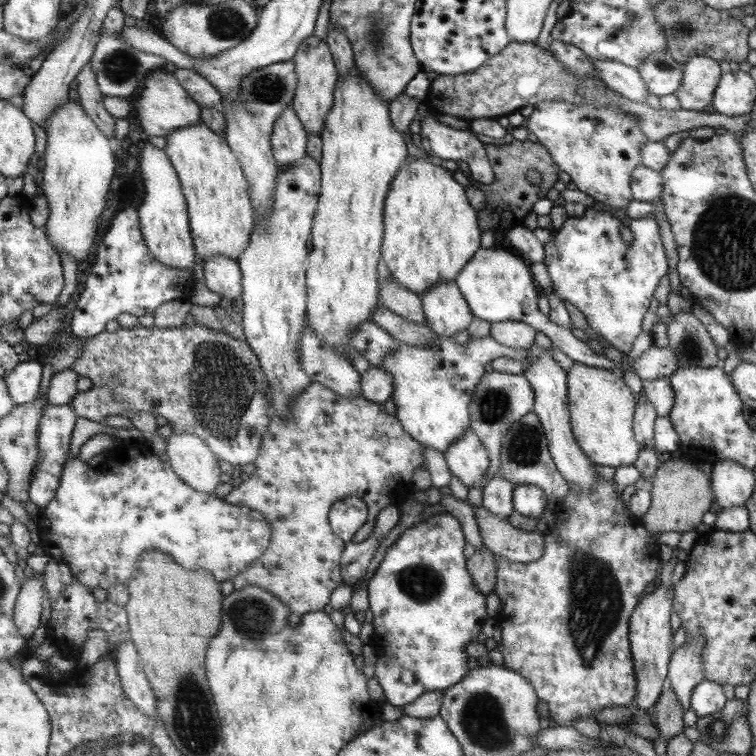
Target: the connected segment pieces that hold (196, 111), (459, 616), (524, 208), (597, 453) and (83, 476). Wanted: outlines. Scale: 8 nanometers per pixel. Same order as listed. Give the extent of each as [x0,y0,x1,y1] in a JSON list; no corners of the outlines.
[[132,68,201,137],[366,513,487,707],[457,139,560,234],[567,363,640,469],[36,446,272,592]]

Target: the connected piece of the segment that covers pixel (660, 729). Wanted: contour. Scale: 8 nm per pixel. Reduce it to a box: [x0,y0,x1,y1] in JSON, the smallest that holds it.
[649,690,684,740]

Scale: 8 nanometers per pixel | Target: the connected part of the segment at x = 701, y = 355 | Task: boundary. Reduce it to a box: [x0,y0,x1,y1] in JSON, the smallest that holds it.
[667,313,720,368]

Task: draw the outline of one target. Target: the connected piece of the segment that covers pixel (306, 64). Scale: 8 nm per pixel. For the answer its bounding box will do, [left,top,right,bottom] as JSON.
[291,36,339,135]

